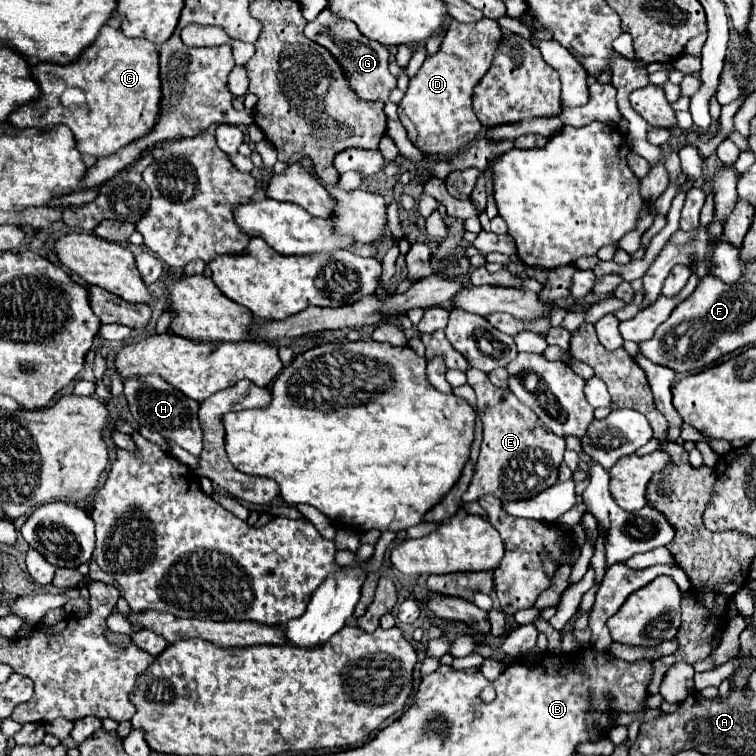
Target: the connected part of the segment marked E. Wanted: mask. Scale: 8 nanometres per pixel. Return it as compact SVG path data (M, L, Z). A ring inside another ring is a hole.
M468 368L466 376L468 384L476 392L476 406L478 416L484 424L484 436L474 478L462 500L474 502L476 498L486 494L492 494L502 502L526 500L556 484L558 468L564 460L566 450L564 438L548 432L538 420L538 416L528 406L524 406L510 390L498 390L496 386L492 386L488 374L476 368Z

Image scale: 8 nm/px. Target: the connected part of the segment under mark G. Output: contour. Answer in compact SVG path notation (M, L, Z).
M324 8L312 22L306 24L304 36L326 46L336 56L336 60L346 70L350 86L358 92L360 98L386 102L390 92L396 88L396 78L388 72L388 56L390 56L388 50L384 46L380 46L380 42L372 42L370 38L364 38L364 34L360 34L360 30L356 28L354 22L336 18L336 14L332 14L332 10Z

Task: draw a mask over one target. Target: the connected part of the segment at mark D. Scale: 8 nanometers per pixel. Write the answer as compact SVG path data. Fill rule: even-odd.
M484 18L484 22L478 24L460 24L452 20L440 50L426 58L418 74L410 80L406 94L398 104L398 114L408 138L424 154L450 156L476 140L482 124L472 110L472 90L490 70L500 42L502 30L496 20Z

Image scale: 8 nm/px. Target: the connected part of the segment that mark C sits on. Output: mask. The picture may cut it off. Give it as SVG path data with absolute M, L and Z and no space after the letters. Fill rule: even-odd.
M104 26L94 44L82 58L68 66L42 62L32 66L32 76L38 82L42 96L36 102L20 106L10 120L16 128L48 128L56 124L68 126L76 136L76 146L82 154L94 158L112 156L136 138L150 134L160 120L160 56L152 42L128 38L112 26ZM66 88L84 92L84 104L68 108L62 104Z

